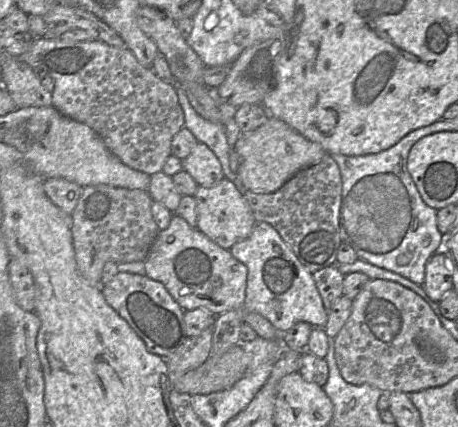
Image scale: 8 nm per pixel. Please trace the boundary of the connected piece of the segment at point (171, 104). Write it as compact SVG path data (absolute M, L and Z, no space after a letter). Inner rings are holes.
M35 38L33 39L30 48L16 59L27 64L35 73L36 71L46 72L54 81L52 107L54 107L62 115L91 127L102 139L108 150L123 164L134 170L144 172L150 176L163 170L166 159L172 154L172 139L174 135L184 127L184 113L178 101L176 85L161 80L151 69L141 66L131 50L127 47L113 47L98 40L87 42L68 42L62 41L59 38Z

